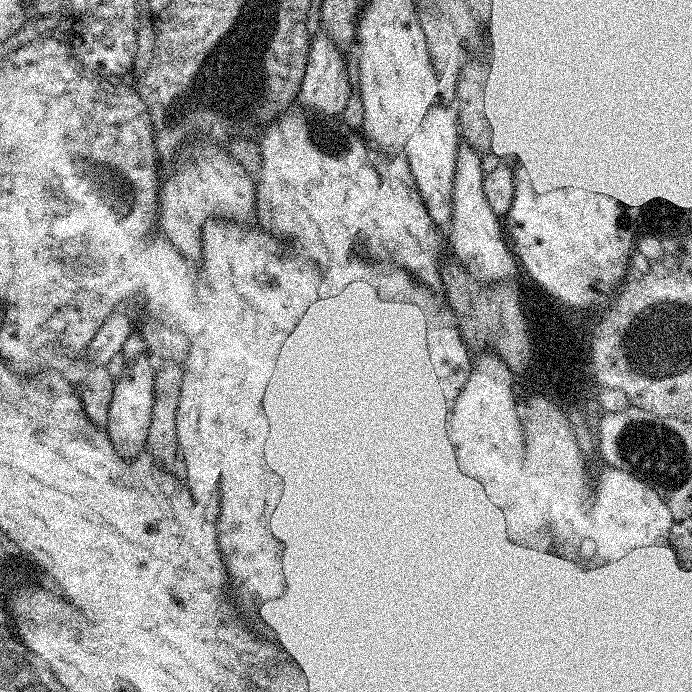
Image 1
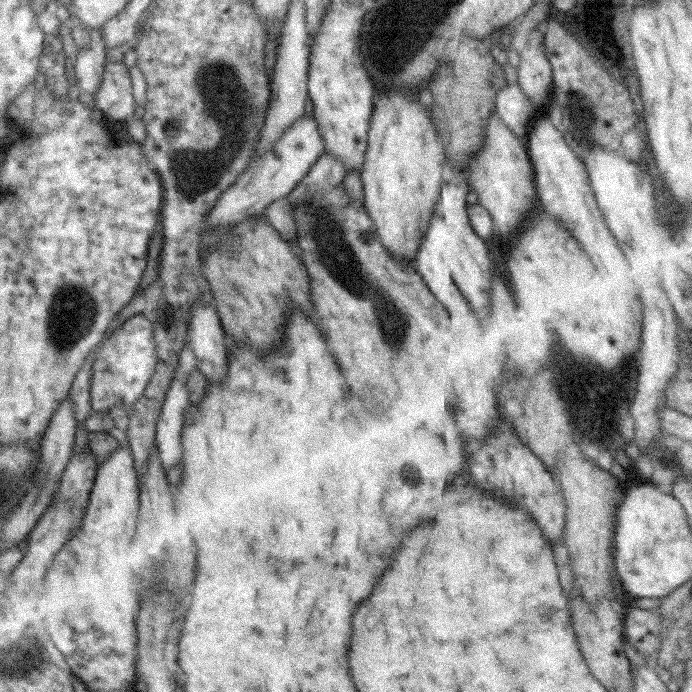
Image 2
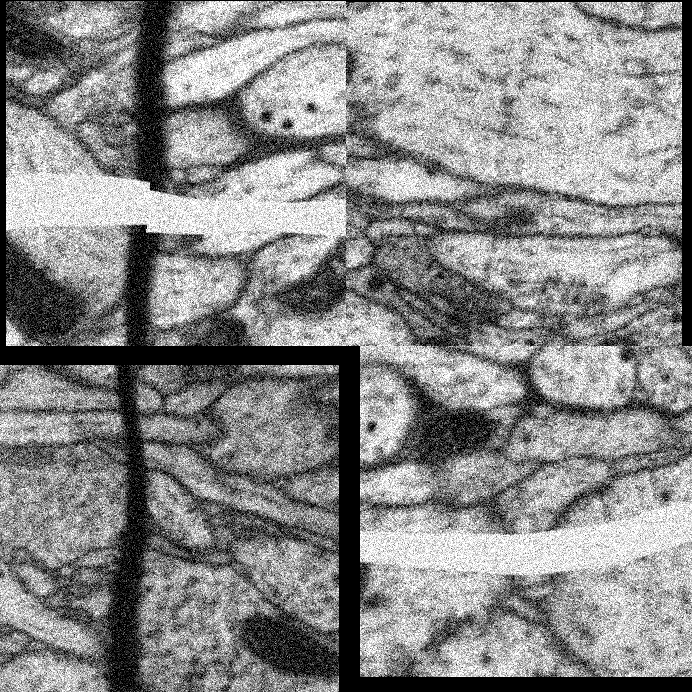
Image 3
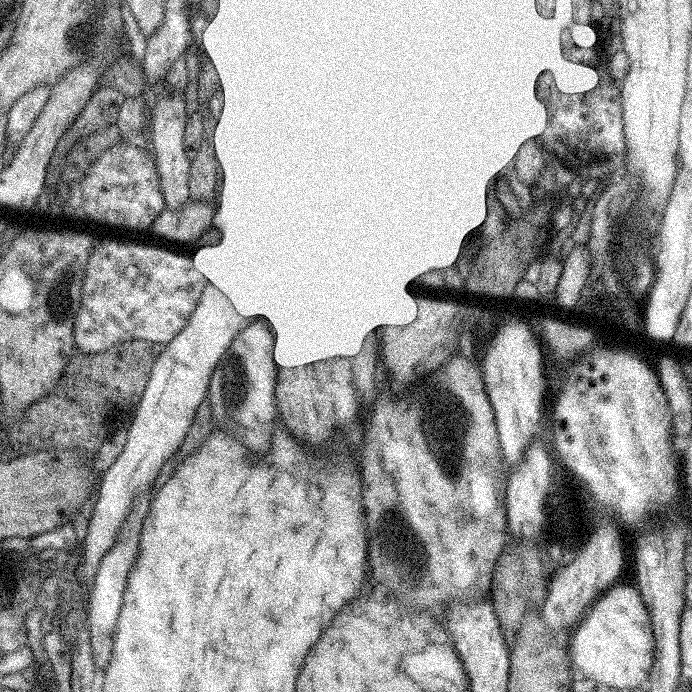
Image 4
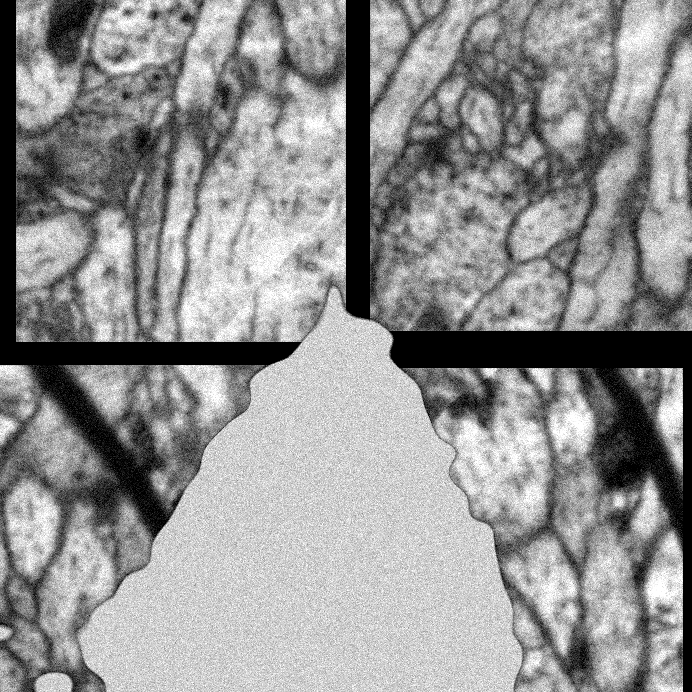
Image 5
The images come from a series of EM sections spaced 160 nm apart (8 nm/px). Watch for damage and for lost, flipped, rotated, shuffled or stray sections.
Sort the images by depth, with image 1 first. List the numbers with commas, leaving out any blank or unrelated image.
1, 2, 3, 5, 4

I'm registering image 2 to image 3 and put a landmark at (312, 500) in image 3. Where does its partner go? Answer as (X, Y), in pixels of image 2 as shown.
(210, 367)

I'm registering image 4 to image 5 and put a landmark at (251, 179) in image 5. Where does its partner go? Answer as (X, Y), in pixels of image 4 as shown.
(212, 477)

